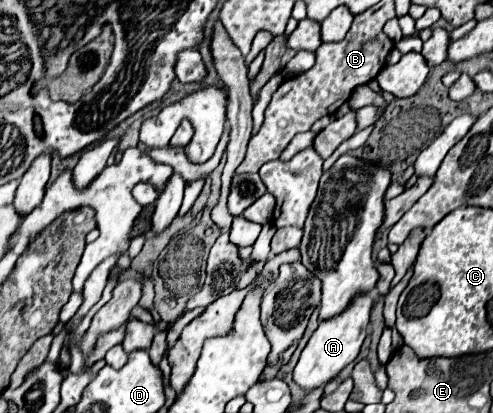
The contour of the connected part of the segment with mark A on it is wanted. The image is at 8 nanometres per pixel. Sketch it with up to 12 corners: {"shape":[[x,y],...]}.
{"shape":[[370,294],[320,322],[292,372],[312,392],[356,360]]}

